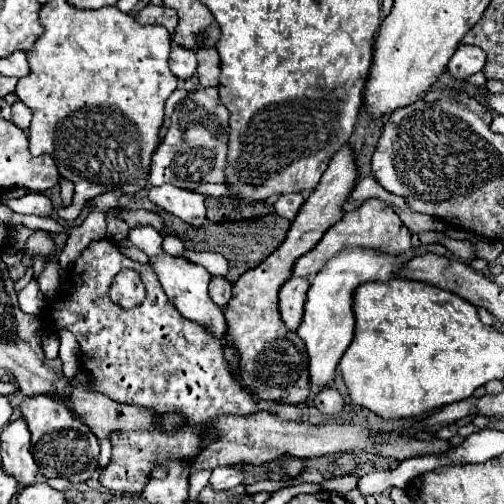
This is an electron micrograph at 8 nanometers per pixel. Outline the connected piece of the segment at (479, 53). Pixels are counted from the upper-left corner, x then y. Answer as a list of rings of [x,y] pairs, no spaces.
[[[460,45],[448,63],[448,73],[458,81],[466,81],[470,75],[482,71],[484,65],[486,65],[486,55],[480,47]]]

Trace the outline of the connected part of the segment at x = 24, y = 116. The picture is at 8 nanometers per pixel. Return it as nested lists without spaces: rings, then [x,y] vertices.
[[[16,101],[12,105],[12,121],[18,123],[20,127],[24,127],[24,129],[28,127],[28,123],[30,123],[30,109],[24,107],[22,101]]]

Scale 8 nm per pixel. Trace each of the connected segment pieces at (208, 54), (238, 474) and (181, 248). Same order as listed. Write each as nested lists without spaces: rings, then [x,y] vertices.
[[[216,47],[210,49],[200,49],[198,53],[198,81],[204,87],[216,85],[218,75],[220,75],[220,55]]]
[[[224,465],[216,467],[210,477],[210,485],[220,491],[220,489],[232,489],[236,485],[244,483],[244,465]]]
[[[168,235],[166,241],[164,241],[164,251],[168,251],[170,255],[172,255],[172,253],[174,253],[174,255],[182,255],[182,253],[186,251],[186,245],[184,245],[184,241],[182,241],[180,237]]]

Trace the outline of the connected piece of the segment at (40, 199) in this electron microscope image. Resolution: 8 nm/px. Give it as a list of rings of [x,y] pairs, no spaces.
[[[26,193],[24,197],[16,199],[16,207],[10,209],[22,215],[38,215],[38,217],[50,217],[54,211],[50,199],[44,193]]]

